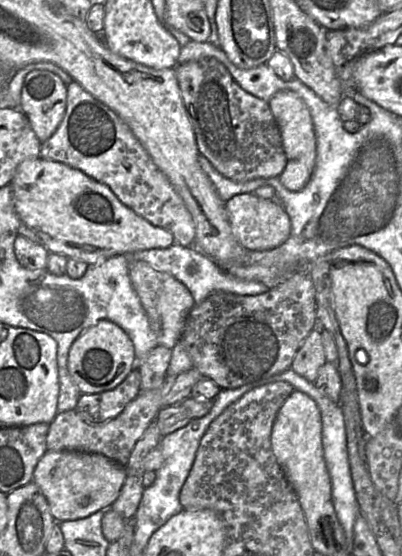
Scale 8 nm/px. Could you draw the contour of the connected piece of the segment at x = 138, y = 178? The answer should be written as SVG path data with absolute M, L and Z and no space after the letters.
M74 80L67 85L65 115L53 135L41 143L40 157L64 163L105 184L137 215L169 231L175 243L193 246L195 225L192 216L168 178L155 165L130 127Z

